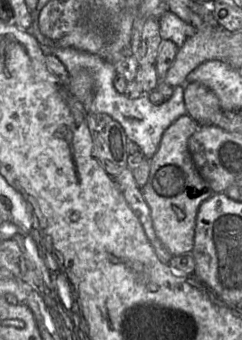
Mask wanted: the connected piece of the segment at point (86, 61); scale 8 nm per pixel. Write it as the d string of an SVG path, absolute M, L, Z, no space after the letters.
M55 47L45 49L54 54L65 65L70 76L85 69L94 80L94 98L87 111L105 113L118 121L123 127L129 140L140 146L147 159L151 159L156 153L164 131L179 117L187 113L184 102L184 86L174 87L172 96L160 105L153 104L148 94L142 94L137 99L130 99L124 93L119 93L114 87L116 68L114 63L105 61L98 55L77 50L73 47Z

